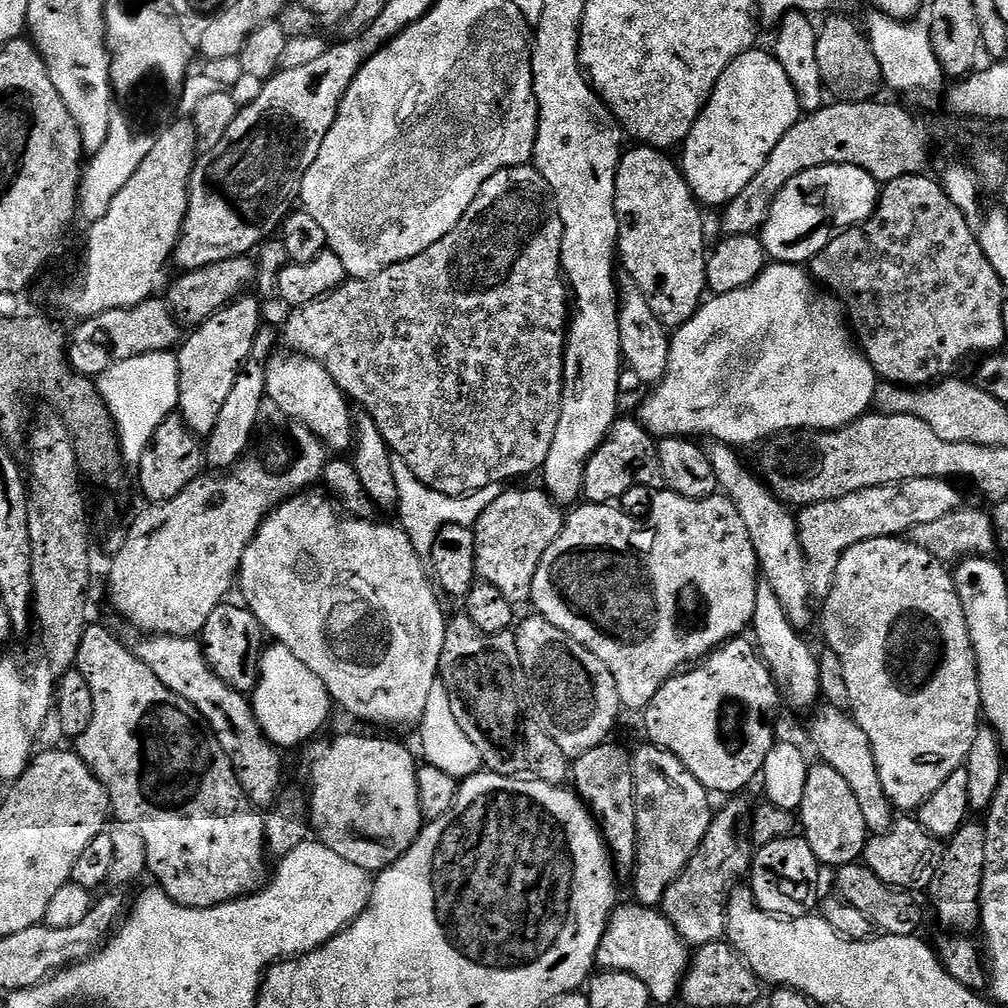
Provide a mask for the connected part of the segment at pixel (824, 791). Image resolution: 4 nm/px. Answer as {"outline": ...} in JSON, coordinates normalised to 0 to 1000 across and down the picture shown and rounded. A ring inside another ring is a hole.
{"outline":[[[810,756],[802,763],[800,788],[792,803],[792,817],[796,822],[797,832],[801,833],[804,843],[813,851],[814,858],[825,860],[825,863],[848,857],[856,850],[857,839],[863,832],[863,814],[855,808],[847,784],[831,764],[821,758]],[[798,821],[798,825],[797,825]]]}

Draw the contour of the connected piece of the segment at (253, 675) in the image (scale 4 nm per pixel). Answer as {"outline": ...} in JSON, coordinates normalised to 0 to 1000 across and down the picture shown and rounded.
{"outline":[[[230,598],[218,599],[212,605],[212,609],[204,613],[204,621],[200,628],[202,652],[208,665],[212,665],[212,669],[216,669],[216,673],[220,673],[224,681],[249,688],[258,677],[258,654],[262,651],[264,628],[248,604],[241,598]]]}

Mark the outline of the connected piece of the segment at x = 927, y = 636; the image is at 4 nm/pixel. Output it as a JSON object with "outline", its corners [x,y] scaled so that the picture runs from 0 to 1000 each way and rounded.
{"outline":[[[876,532],[859,538],[851,538],[833,552],[829,569],[823,575],[825,584],[817,595],[817,631],[821,634],[820,642],[827,649],[831,649],[831,653],[835,653],[835,665],[839,668],[839,681],[843,685],[843,709],[851,716],[851,720],[855,720],[867,744],[867,756],[871,764],[871,772],[875,776],[877,791],[881,793],[886,803],[912,804],[928,788],[931,780],[940,775],[942,768],[953,765],[959,759],[966,728],[974,721],[972,664],[968,662],[966,634],[964,635],[963,629],[960,628],[962,611],[956,606],[949,576],[942,563],[940,567],[940,563],[941,561],[938,557],[927,554],[901,534]]]}

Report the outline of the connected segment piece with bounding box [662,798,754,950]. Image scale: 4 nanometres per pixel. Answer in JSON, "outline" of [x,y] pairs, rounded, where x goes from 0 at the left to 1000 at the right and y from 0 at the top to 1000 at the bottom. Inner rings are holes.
{"outline":[[[726,792],[718,803],[711,805],[706,812],[706,818],[703,819],[699,827],[698,834],[691,840],[690,845],[685,851],[683,857],[667,878],[659,885],[657,894],[657,904],[660,911],[667,916],[669,923],[683,938],[684,941],[691,942],[700,938],[701,936],[717,934],[722,924],[722,888],[726,885],[726,876],[730,869],[741,870],[746,860],[746,850],[748,848],[748,838],[745,831],[746,814],[745,811],[748,802],[744,797],[734,794],[738,792]]]}

